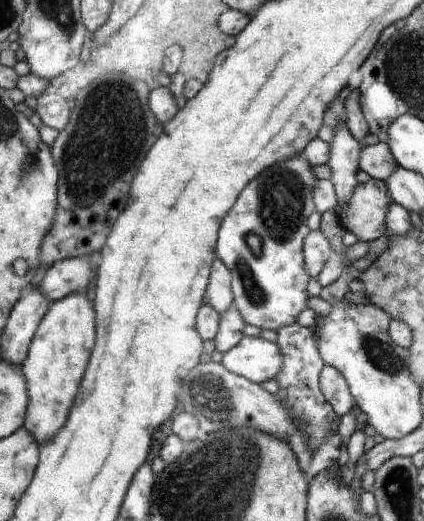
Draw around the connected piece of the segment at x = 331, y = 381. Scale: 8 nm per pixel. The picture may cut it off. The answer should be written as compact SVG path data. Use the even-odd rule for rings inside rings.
M325 365L322 368L319 385L322 395L326 397L338 417L346 415L353 409L355 401L348 383L336 367Z

